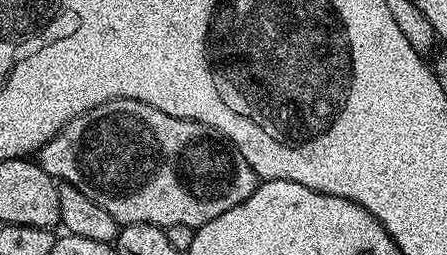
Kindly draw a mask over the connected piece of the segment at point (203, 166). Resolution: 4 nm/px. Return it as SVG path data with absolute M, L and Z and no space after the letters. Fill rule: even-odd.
M109 100L80 114L74 120L69 120L49 142L38 149L36 163L55 180L76 186L80 194L88 194L88 198L92 198L96 206L108 210L108 214L112 214L112 218L120 226L123 224L154 224L164 229L172 226L188 226L197 230L203 224L212 222L212 218L220 218L224 210L232 210L232 206L240 206L240 202L244 202L244 198L251 196L260 183L260 177L252 170L252 166L248 166L248 162L239 154L238 149L230 141L222 139L213 128L195 120L172 118L172 114L164 114L164 110L156 110L156 106L148 106L139 100Z

